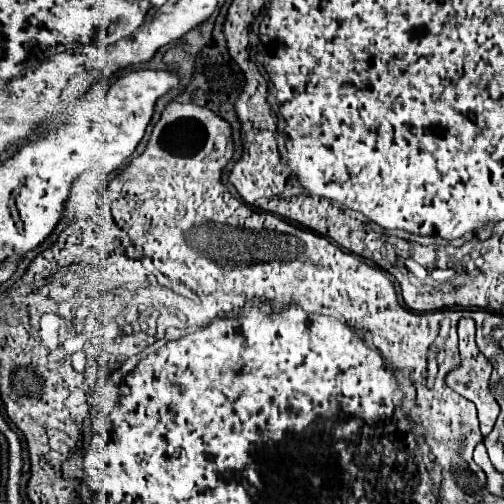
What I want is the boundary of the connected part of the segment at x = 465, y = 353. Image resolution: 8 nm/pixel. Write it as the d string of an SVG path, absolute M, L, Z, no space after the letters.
M462 318L458 322L457 332L459 338L458 349L462 362L460 362L460 366L456 370L452 370L446 376L446 384L454 392L466 396L468 400L472 400L476 404L476 408L478 408L478 420L480 420L482 428L492 428L494 422L496 422L496 418L498 418L498 414L500 414L500 406L496 404L494 396L488 392L488 380L490 380L490 372L492 372L492 362L476 346L476 340L474 340L474 336L476 336L476 324L474 324L474 320Z

